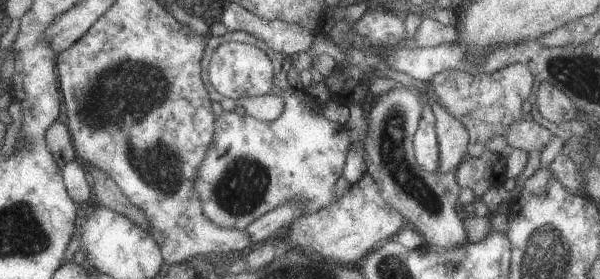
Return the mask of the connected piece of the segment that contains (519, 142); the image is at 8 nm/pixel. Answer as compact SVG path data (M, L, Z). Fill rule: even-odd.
M520 120L507 128L503 135L508 144L514 148L521 148L526 153L537 150L538 154L548 142L550 142L551 132L542 128L536 121Z

